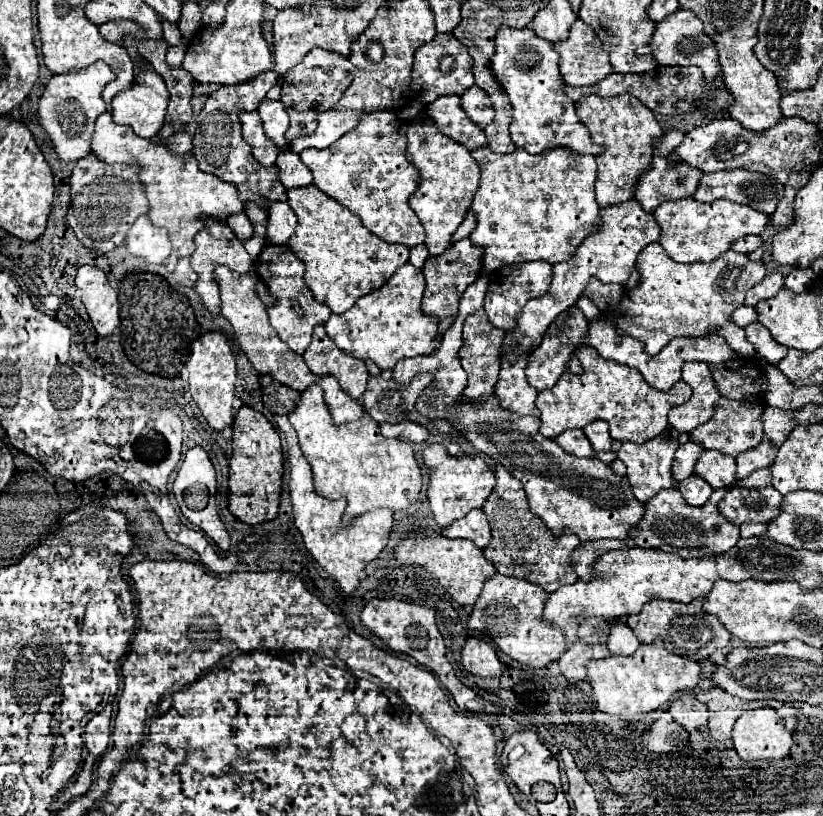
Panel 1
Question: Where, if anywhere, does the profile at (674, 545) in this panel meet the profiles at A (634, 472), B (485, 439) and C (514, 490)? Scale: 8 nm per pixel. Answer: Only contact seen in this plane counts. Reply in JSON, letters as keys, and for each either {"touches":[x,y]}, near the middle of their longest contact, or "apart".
{"A":{"touches":[658,492]},"B":{"touches":[618,538]},"C":{"touches":[569,561]}}

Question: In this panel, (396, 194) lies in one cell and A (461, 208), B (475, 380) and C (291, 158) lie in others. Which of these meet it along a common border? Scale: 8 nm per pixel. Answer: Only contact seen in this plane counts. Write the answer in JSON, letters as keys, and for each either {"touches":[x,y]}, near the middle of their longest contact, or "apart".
{"A":{"touches":[416,186]},"B":"apart","C":{"touches":[306,167]}}

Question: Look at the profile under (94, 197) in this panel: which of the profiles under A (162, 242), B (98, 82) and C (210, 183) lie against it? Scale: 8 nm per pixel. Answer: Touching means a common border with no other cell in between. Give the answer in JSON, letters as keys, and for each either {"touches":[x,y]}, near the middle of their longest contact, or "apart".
{"A":{"touches":[131,226]},"B":{"touches":[83,157]},"C":{"touches":[126,165]}}

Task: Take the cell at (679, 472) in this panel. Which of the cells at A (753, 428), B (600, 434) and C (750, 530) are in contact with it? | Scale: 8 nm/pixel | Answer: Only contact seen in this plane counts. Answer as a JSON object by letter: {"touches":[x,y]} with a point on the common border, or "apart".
{"A":{"touches":[698,443]},"B":"apart","C":"apart"}

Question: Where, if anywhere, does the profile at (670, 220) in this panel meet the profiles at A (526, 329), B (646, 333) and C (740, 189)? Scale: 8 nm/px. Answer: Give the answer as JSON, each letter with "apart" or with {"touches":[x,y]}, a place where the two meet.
{"A":{"touches":[658,225]},"B":{"touches":[688,262]},"C":{"touches":[733,202]}}

